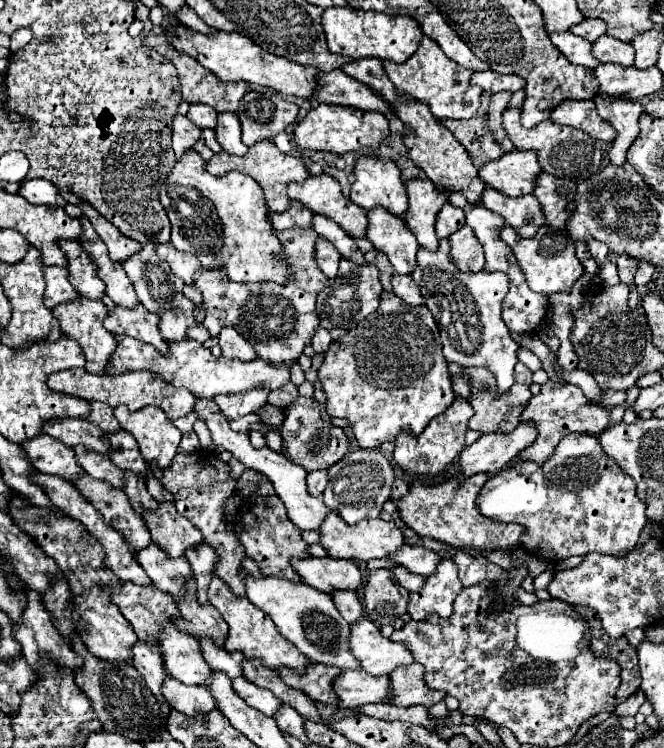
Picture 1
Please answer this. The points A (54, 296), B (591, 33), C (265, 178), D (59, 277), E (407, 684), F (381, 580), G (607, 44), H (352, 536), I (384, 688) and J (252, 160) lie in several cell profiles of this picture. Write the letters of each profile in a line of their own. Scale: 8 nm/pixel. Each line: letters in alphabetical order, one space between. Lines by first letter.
A D
B
C J
E
F
G
H
I

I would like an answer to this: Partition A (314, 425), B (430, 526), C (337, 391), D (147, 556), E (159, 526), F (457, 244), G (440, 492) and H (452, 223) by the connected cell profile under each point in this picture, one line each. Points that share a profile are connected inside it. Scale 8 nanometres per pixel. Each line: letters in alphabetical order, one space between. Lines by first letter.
A
B G
C
D
E
F
H

